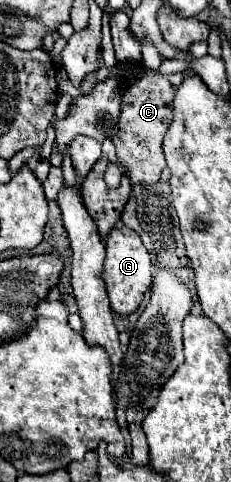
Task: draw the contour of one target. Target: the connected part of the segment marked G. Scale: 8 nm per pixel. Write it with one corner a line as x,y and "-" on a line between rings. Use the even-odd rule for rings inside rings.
114,227
110,231
110,235
106,239
106,261
104,261
102,279
104,279
108,295
110,295
112,311
116,311
120,315
130,315
140,307
144,293
152,285
152,259
136,231
128,229
128,227

